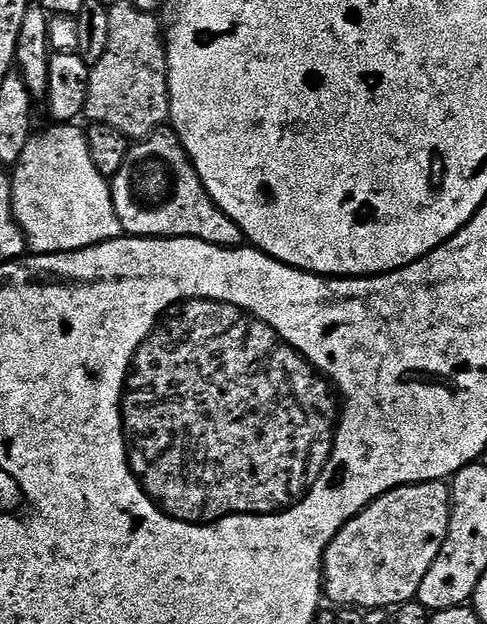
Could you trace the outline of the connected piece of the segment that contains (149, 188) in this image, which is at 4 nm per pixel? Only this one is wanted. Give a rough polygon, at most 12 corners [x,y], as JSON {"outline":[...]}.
{"outline":[[175,130],[133,142],[110,186],[129,236],[233,249]]}

